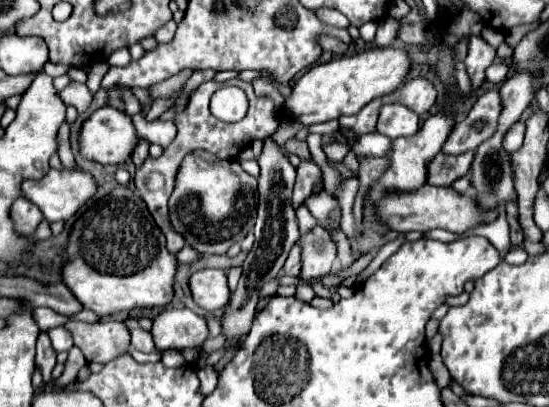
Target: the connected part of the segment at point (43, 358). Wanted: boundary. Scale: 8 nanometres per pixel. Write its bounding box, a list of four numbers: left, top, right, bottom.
[35,332,57,384]

